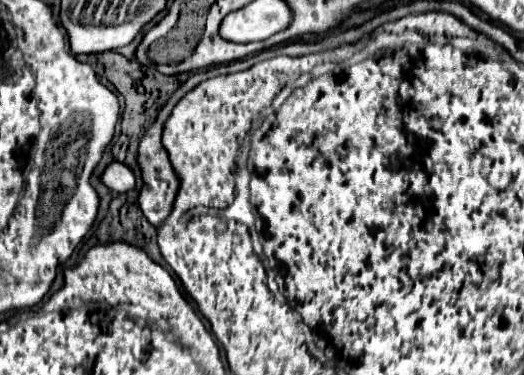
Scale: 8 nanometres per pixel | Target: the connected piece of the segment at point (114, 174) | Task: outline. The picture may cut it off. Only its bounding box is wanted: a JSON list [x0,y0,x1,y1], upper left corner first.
[103,162,135,192]

